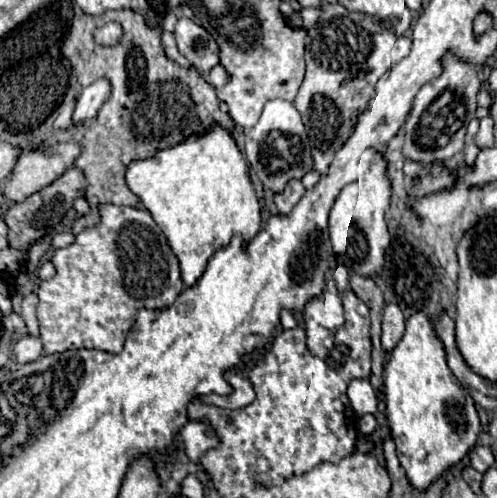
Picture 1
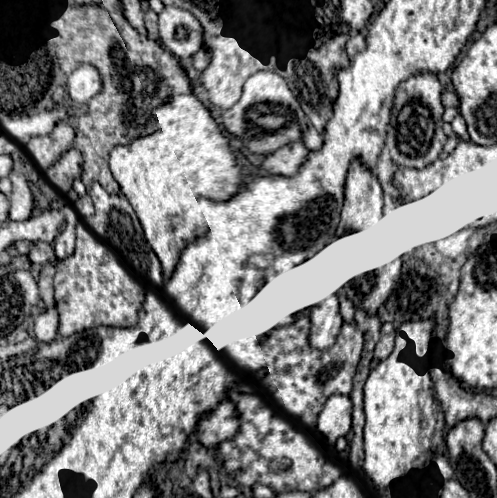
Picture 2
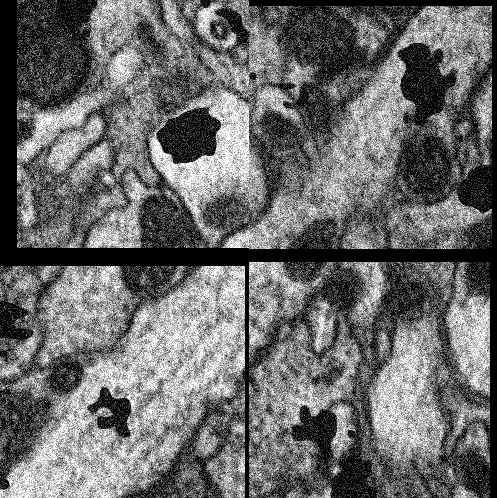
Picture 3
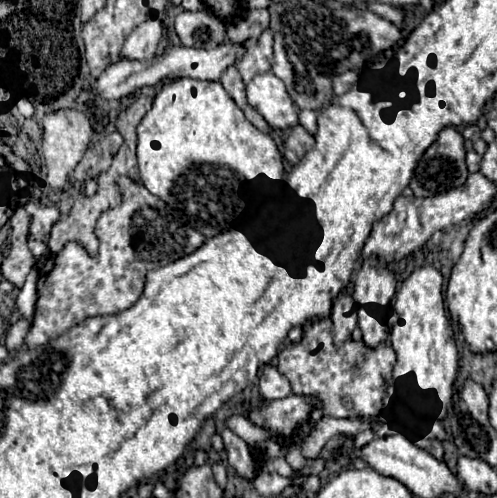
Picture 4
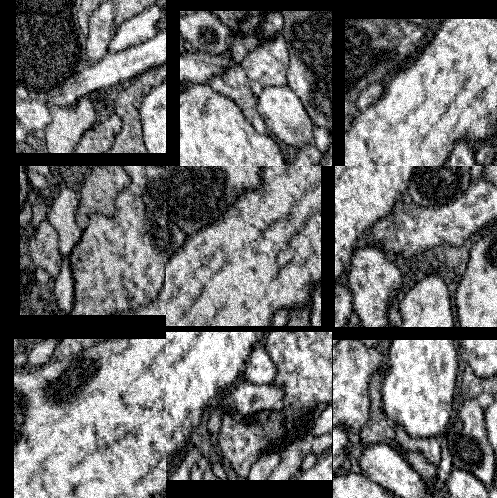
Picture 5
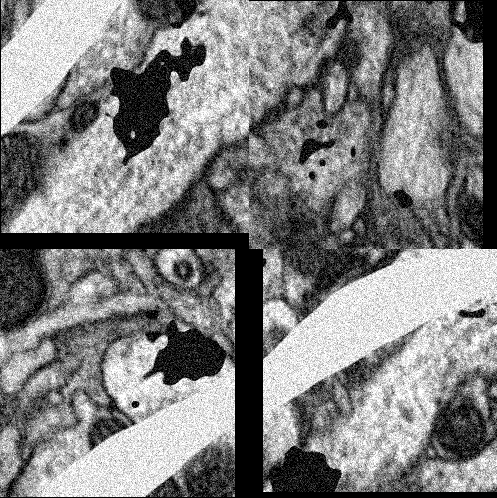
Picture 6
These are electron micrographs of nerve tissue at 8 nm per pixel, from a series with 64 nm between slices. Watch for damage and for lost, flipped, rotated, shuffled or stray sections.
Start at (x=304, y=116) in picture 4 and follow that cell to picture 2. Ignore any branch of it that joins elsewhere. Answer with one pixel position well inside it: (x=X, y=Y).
(x=311, y=136)

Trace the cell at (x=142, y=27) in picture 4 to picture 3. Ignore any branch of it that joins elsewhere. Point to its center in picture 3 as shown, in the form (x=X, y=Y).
(x=125, y=65)

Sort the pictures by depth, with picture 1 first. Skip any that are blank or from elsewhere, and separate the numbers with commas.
1, 2, 3, 6, 5, 4

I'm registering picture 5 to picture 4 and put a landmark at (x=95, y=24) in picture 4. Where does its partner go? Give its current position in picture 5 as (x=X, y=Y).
(x=96, y=10)

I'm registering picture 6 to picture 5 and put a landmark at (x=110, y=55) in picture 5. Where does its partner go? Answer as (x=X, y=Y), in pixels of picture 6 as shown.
(x=77, y=299)

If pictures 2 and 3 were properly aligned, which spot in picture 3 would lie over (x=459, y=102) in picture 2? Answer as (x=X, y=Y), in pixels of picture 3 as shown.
(x=476, y=131)

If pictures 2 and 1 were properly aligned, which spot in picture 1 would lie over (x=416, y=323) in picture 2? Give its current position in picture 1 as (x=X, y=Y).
(x=424, y=306)

